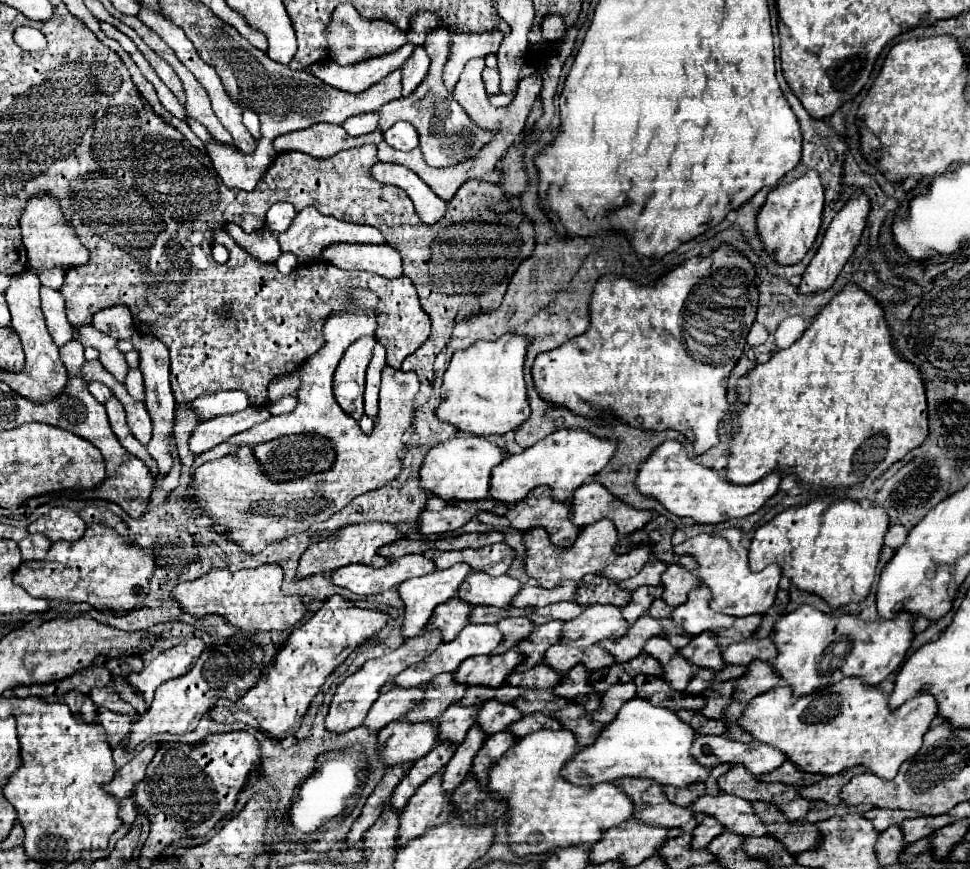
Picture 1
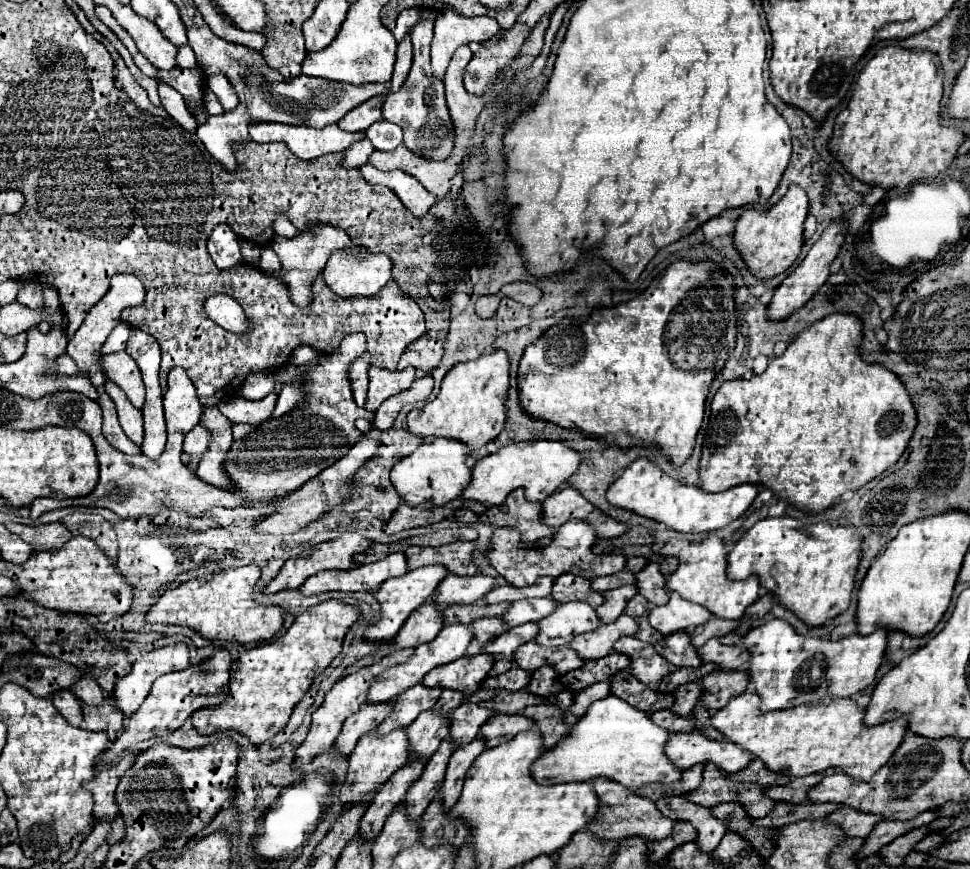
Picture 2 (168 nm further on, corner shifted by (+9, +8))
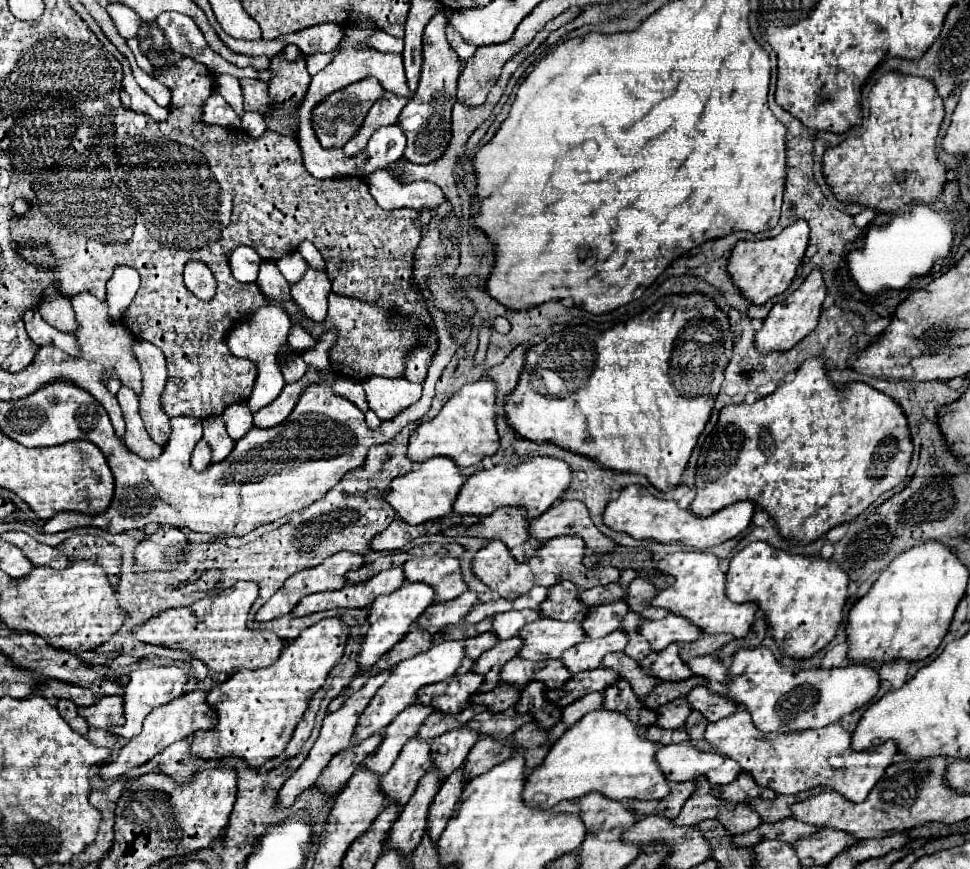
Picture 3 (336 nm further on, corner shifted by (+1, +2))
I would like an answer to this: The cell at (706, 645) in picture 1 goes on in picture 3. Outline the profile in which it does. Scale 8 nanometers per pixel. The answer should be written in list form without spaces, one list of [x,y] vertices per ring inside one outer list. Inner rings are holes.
[[[670,644],[668,648],[660,652],[652,652],[640,664],[648,670],[648,674],[660,680],[668,680],[668,682],[680,682],[692,676],[690,666],[680,658],[678,644]]]

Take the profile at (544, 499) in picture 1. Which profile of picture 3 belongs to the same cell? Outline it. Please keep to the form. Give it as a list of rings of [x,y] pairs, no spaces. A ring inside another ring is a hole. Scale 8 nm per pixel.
[[[498,508],[494,514],[484,516],[474,526],[452,526],[444,530],[446,536],[480,536],[480,538],[498,538],[502,540],[516,560],[524,562],[530,554],[540,548],[540,542],[530,536],[526,508]]]

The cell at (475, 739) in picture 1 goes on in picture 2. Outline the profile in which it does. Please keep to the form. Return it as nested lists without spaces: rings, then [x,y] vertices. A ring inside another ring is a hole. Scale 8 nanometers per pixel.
[[[444,740],[438,750],[432,754],[432,758],[426,762],[422,776],[410,786],[406,792],[406,810],[410,810],[410,818],[420,818],[426,806],[432,802],[434,794],[440,790],[444,782],[444,772],[448,766],[448,760],[454,752],[452,740]]]

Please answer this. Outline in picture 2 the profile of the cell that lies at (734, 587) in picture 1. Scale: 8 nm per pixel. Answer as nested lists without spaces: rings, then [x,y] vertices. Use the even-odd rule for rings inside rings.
[[[710,536],[700,544],[690,544],[686,540],[670,540],[660,548],[662,556],[674,556],[678,558],[678,570],[668,576],[666,588],[672,592],[678,592],[682,598],[704,606],[714,614],[716,618],[726,620],[738,620],[744,616],[744,610],[758,600],[758,578],[750,576],[748,580],[728,580],[726,576],[726,548],[724,542],[718,536]]]

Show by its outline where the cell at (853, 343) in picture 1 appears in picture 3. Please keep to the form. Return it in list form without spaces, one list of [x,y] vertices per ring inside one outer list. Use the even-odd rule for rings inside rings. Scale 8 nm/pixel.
[[[822,356],[802,362],[792,382],[780,384],[772,394],[754,404],[732,404],[720,410],[716,430],[702,444],[696,470],[696,498],[690,510],[710,516],[738,500],[760,504],[774,520],[784,538],[812,542],[832,526],[854,520],[882,492],[898,486],[906,478],[914,444],[910,438],[902,406],[888,394],[866,382],[836,386],[826,370]]]

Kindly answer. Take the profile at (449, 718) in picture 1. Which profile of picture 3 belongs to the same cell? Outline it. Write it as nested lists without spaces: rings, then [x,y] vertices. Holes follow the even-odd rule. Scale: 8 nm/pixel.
[[[414,736],[396,758],[394,766],[388,774],[382,776],[382,790],[388,794],[390,800],[396,800],[404,806],[410,796],[414,794],[420,778],[432,768],[432,752],[430,742]]]

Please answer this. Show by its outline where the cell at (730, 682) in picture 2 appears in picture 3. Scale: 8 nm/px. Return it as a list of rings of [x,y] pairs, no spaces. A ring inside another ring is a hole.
[[[696,686],[686,698],[690,700],[690,706],[702,712],[710,722],[718,722],[720,718],[726,718],[738,710],[736,702],[732,702],[728,696],[712,694],[706,686]]]

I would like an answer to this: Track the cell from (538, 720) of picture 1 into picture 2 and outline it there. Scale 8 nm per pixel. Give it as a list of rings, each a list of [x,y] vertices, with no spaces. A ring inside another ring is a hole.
[[[492,714],[488,718],[488,722],[482,726],[482,740],[486,742],[486,748],[494,748],[502,742],[506,742],[508,738],[514,738],[514,734],[522,732],[522,730],[534,730],[536,724],[534,720],[514,714],[514,716],[506,716],[506,714]]]

